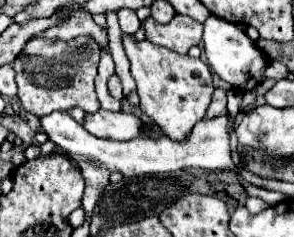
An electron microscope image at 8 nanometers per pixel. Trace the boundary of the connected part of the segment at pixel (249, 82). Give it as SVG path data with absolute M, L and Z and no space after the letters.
M208 16L208 20L204 22L204 36L202 36L202 44L210 62L210 68L228 84L232 84L238 90L244 92L252 92L262 80L264 74L262 70L268 66L266 56L256 48L256 44L236 26L230 22L220 20L218 16Z

